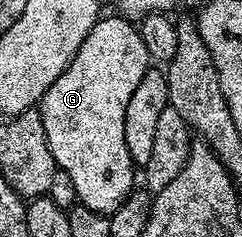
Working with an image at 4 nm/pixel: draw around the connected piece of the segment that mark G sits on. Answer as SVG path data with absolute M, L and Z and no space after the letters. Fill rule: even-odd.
M104 16L97 20L94 28L90 28L86 40L82 40L82 48L78 48L74 60L70 60L62 76L58 76L54 84L50 84L50 88L40 97L38 103L50 152L59 170L70 175L79 205L106 215L111 215L112 211L118 209L134 189L134 167L130 148L126 148L124 127L126 104L130 104L130 96L134 88L138 88L138 80L142 80L142 76L150 68L146 44L142 44L137 23L123 16L115 17Z

